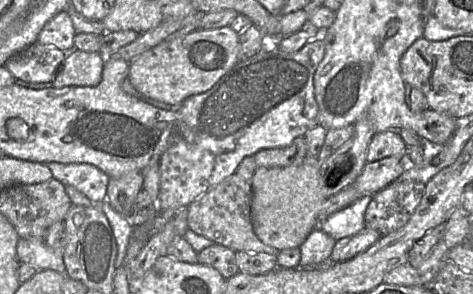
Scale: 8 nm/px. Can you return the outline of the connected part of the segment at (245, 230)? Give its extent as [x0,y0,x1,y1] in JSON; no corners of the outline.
[187,173,279,257]

